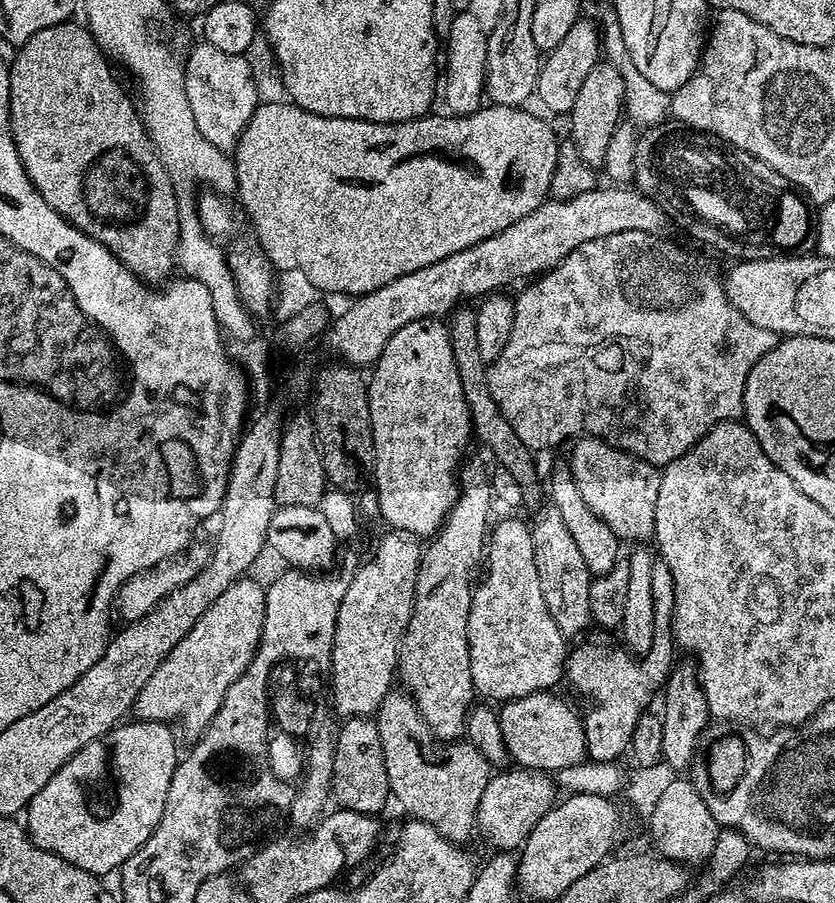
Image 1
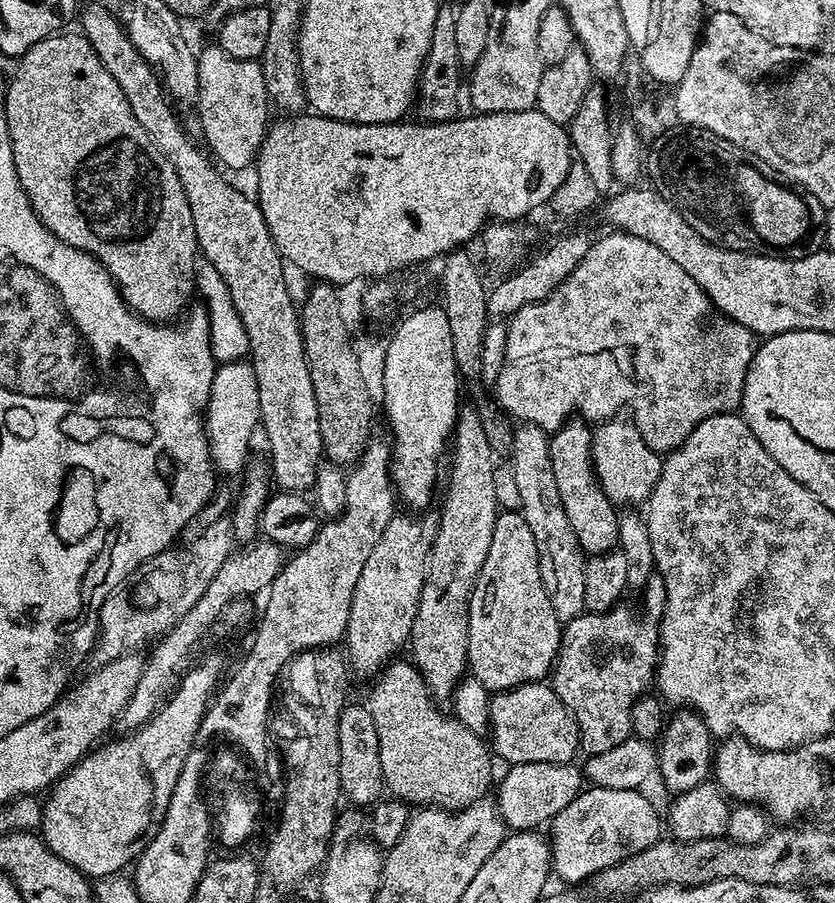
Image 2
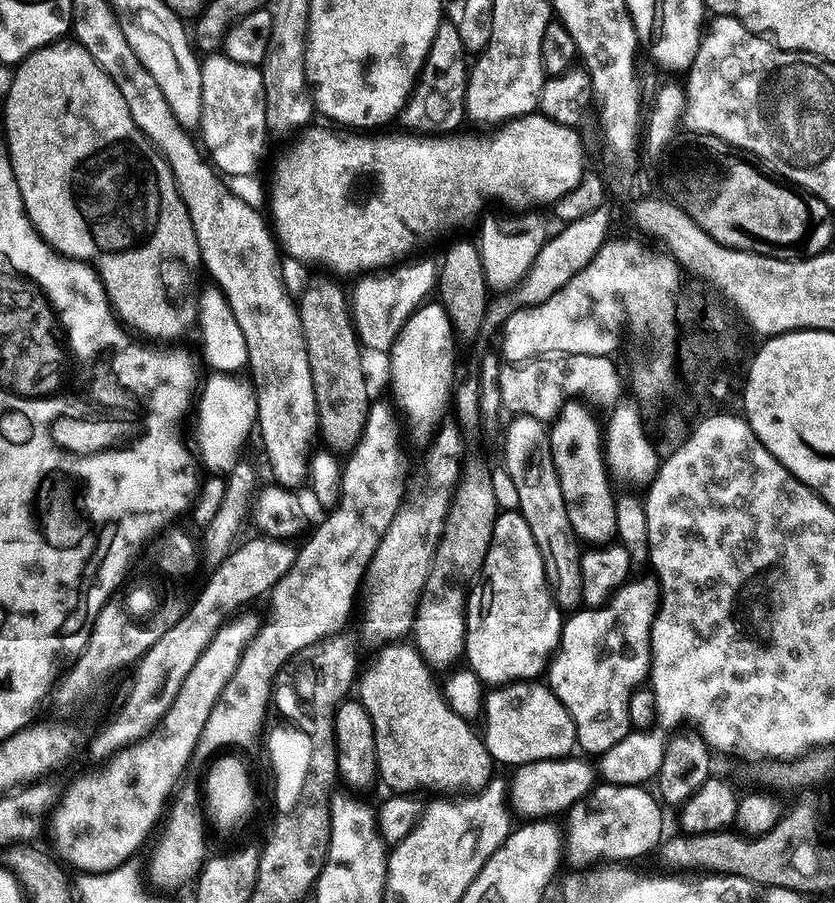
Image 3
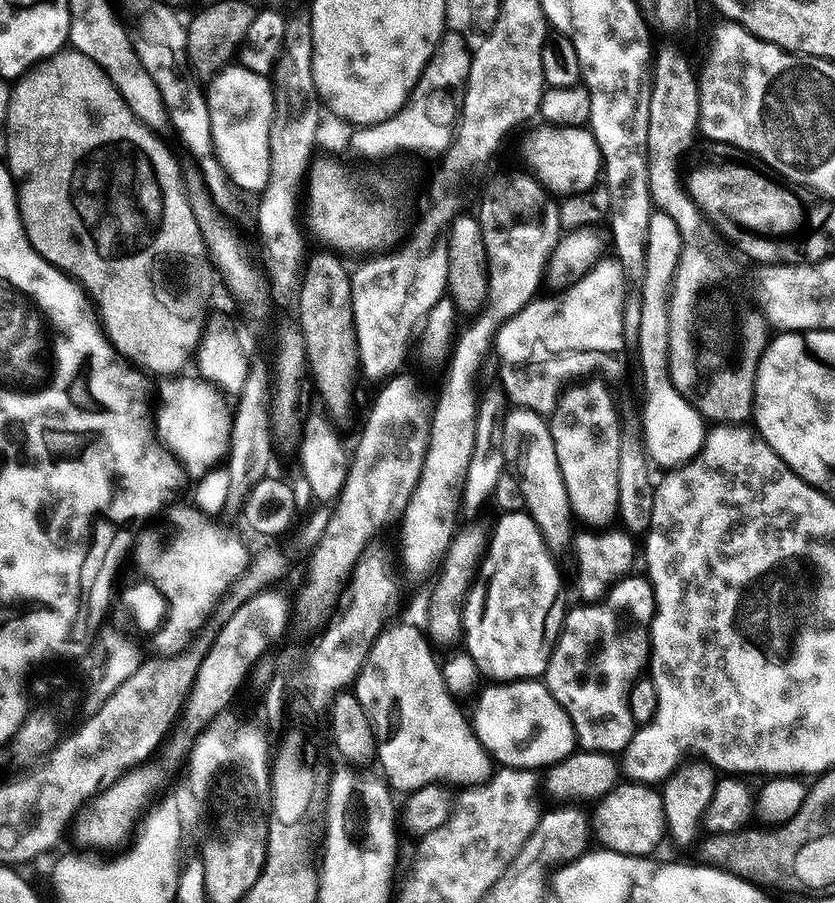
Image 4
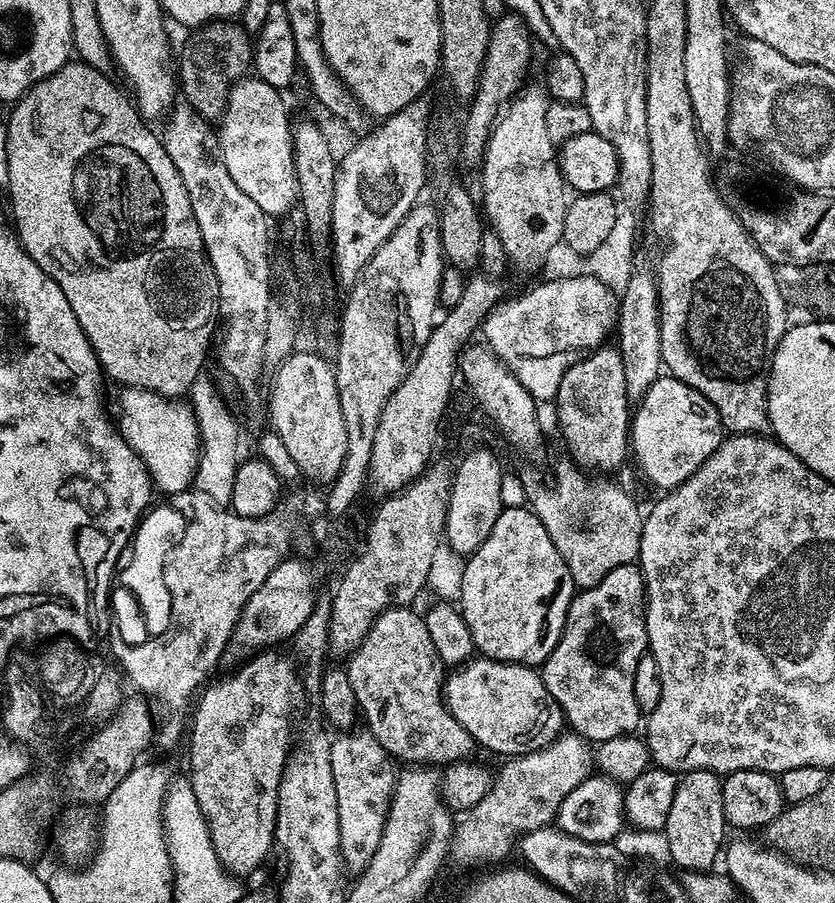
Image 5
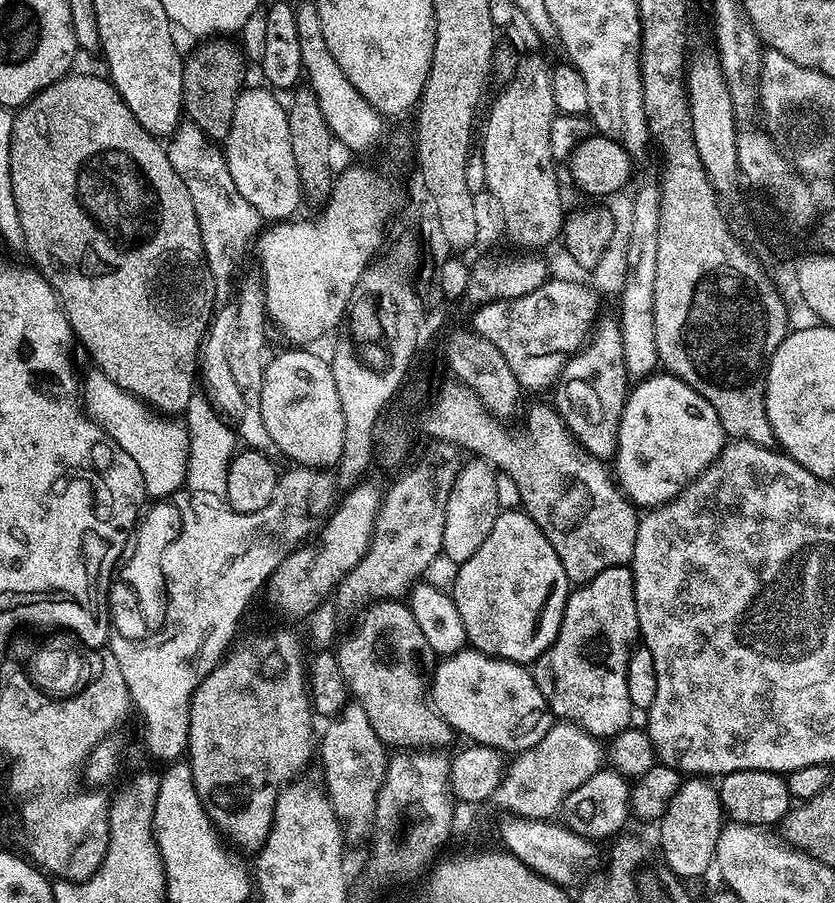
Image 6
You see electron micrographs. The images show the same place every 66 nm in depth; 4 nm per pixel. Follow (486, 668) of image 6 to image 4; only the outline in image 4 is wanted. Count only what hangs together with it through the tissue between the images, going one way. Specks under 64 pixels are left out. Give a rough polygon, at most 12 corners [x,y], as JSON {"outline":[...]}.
{"outline":[[539,679],[488,682],[470,723],[497,765],[544,770],[576,731]]}

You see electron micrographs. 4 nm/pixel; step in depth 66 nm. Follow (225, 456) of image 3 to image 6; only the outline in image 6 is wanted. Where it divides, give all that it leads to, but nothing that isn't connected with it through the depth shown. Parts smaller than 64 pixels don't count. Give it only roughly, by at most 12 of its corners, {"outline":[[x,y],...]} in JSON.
{"outline":[[106,374],[82,407],[142,470],[145,493],[185,487],[188,431]]}

